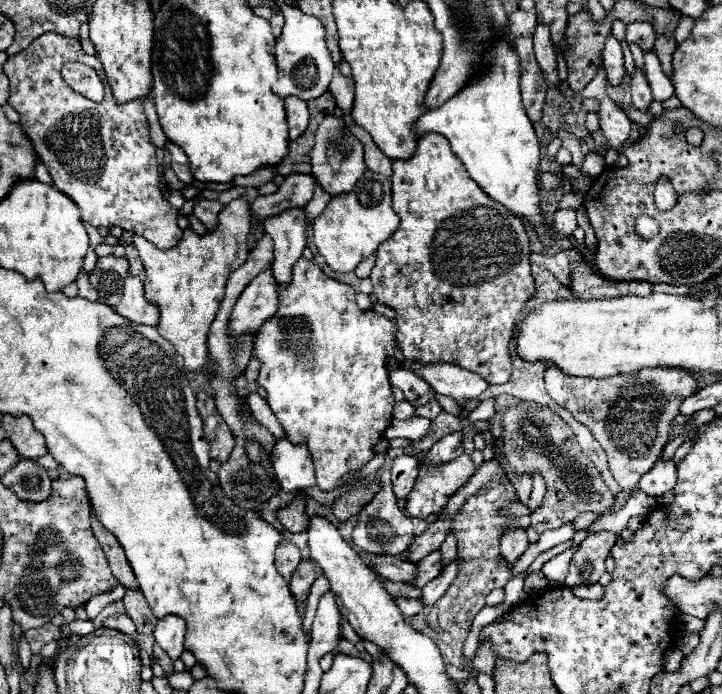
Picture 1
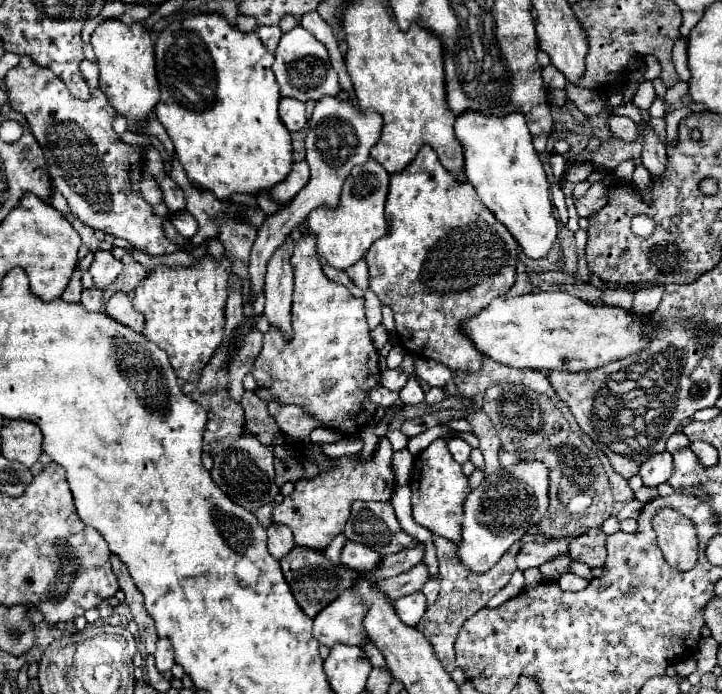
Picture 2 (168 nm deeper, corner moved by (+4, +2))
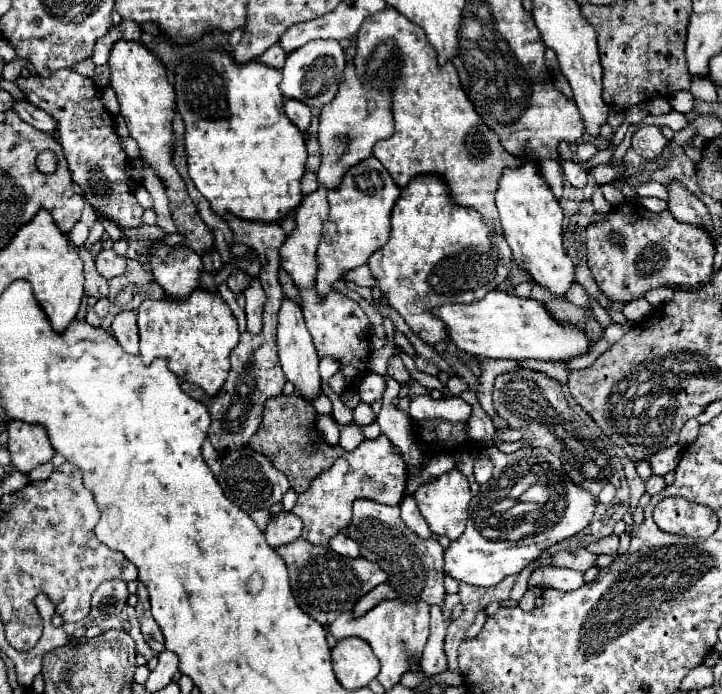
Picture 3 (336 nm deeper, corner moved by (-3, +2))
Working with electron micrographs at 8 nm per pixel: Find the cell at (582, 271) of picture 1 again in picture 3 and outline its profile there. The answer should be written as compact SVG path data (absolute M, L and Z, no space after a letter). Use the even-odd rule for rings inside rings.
M638 298L638 300L632 300L632 302L626 302L624 308L622 308L622 314L624 314L628 320L632 320L632 322L642 320L642 318L648 316L650 312L652 312L652 306L650 306L644 298Z

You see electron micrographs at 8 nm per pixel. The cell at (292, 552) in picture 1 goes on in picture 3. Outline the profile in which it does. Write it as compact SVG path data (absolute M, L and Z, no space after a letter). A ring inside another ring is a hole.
M280 512L276 520L268 522L268 528L264 534L266 534L266 542L272 548L280 548L280 546L290 544L296 538L300 538L302 522L300 522L300 518L296 518L290 512Z

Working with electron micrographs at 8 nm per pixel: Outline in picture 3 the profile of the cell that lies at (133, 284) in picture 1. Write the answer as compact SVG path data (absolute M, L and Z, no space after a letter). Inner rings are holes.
M122 310L114 318L110 328L112 328L112 334L116 336L116 340L124 346L124 350L128 350L130 354L138 354L140 336L138 336L138 324L136 324L136 312L134 310Z

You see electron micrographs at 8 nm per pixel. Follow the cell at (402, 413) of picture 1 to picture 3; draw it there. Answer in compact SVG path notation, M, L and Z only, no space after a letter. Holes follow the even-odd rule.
M368 372L368 378L364 378L364 382L358 382L356 390L358 390L358 396L360 396L362 402L374 404L376 400L380 400L384 396L384 392L386 392L386 380L380 374Z

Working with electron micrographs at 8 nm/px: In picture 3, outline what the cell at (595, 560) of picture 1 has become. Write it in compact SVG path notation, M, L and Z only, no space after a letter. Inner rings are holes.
M610 534L606 538L600 538L592 544L586 546L586 550L590 550L592 554L616 554L618 552L618 536L616 534Z

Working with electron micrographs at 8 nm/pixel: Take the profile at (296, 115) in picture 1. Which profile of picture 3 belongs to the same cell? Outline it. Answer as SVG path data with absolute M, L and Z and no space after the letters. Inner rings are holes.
M286 100L284 112L286 112L286 116L288 116L302 132L306 132L306 130L310 128L310 122L312 122L312 110L310 110L308 106L304 106L302 102Z

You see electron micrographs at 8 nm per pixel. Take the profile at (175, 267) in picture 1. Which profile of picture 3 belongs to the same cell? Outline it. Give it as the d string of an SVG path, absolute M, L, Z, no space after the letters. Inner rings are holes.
M204 288L194 290L188 298L160 298L142 300L138 308L140 354L146 364L154 358L168 358L170 370L186 382L198 384L206 394L216 394L230 372L230 352L238 342L238 322L218 292Z

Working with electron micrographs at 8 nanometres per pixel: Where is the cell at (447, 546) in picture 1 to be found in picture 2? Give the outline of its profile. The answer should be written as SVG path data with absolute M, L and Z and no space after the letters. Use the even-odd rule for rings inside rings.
M429 578L421 592L423 592L425 598L427 598L427 606L431 606L431 604L437 600L437 594L439 594L439 580L431 580L431 578Z

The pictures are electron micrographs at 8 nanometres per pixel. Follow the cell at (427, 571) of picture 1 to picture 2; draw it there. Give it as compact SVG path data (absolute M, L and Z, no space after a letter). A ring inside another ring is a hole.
M417 564L413 566L409 572L403 572L399 576L393 578L385 578L385 580L377 580L375 586L379 588L379 592L383 592L389 600L397 600L401 596L413 594L417 590L421 590L421 586L427 582L429 574L427 574L427 566L425 564Z

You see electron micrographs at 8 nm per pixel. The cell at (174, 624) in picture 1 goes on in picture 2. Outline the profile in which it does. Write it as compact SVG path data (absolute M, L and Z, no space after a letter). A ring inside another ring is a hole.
M159 638L157 642L157 652L155 652L155 668L163 674L169 672L173 668L175 660L173 660L173 646L167 638Z

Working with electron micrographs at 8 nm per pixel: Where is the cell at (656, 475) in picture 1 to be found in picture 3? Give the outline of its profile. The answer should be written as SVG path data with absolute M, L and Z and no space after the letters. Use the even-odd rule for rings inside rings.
M674 444L674 446L670 446L668 450L660 450L658 454L654 454L654 456L650 458L652 474L656 474L656 476L666 476L668 472L672 472L672 470L678 466L680 456L682 456L682 446L680 446L680 444Z

